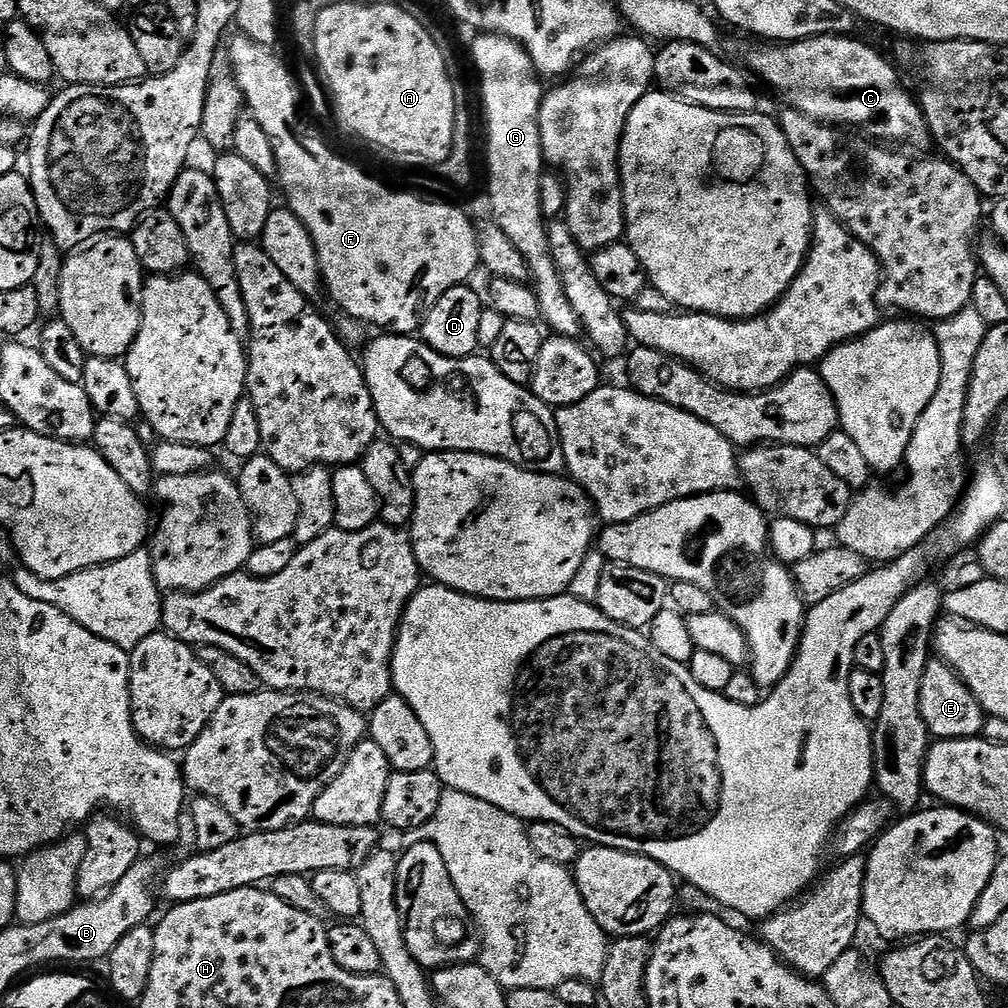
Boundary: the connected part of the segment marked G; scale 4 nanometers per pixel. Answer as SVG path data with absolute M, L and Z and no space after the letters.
M494 32L477 35L477 40L472 44L472 60L480 71L480 96L484 99L484 116L488 119L488 200L492 203L491 219L506 233L506 238L518 246L522 258L528 263L530 286L536 291L538 306L540 307L540 320L558 336L581 335L580 320L574 314L574 307L566 298L563 290L562 279L555 269L554 259L551 257L548 229L542 214L542 206L538 202L538 186L540 177L546 171L546 161L542 142L540 141L540 107L544 101L546 91L542 77L536 71L530 54L517 40L508 36L497 36Z

